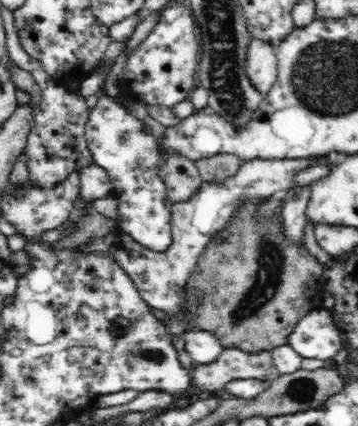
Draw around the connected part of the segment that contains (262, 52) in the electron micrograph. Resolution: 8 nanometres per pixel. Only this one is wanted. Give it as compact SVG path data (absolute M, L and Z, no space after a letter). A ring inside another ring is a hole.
M252 39L247 47L245 73L259 93L269 93L278 76L276 49L260 39Z

